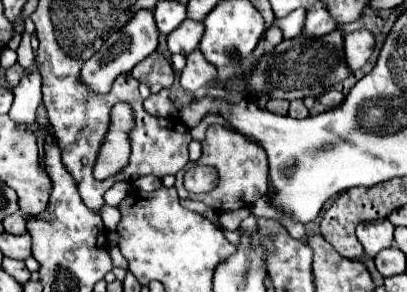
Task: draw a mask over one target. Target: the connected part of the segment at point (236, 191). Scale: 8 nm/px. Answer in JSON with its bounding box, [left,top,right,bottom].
[175,125,269,213]

